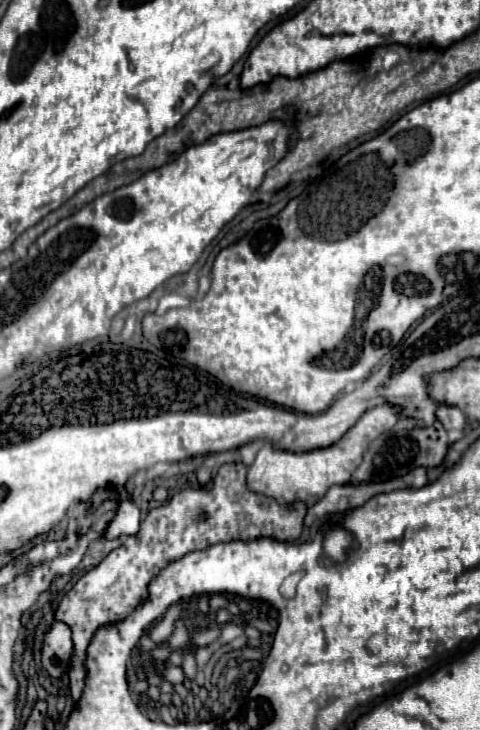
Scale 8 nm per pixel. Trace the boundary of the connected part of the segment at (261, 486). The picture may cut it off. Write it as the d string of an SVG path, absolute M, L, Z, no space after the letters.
M389 404L375 406L375 408L367 410L361 416L361 420L337 444L333 444L329 448L305 452L305 454L273 450L271 444L265 442L265 446L257 452L255 464L251 464L251 468L247 472L247 488L251 492L271 496L287 508L295 502L303 502L311 508L311 504L315 504L315 500L323 498L323 492L327 492L327 488L331 488L331 484L349 482L353 470L361 464L363 454L369 448L371 440L375 440L375 436L381 436L383 432L387 432L399 420L399 414L401 414L401 410L397 406L389 406Z

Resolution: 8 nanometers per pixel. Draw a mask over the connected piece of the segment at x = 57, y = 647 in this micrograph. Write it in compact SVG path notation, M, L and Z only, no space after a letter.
M55 622L51 632L45 636L43 642L43 668L49 672L51 678L59 680L69 664L71 664L71 648L73 648L73 640L71 640L71 628L67 628L67 624L63 622Z

